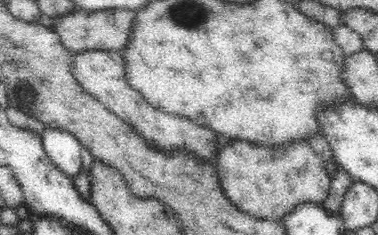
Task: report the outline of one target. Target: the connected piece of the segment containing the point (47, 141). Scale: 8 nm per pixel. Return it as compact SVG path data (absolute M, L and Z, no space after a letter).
M45 128L42 143L48 157L61 172L75 177L81 168L81 143L67 131L61 129Z

